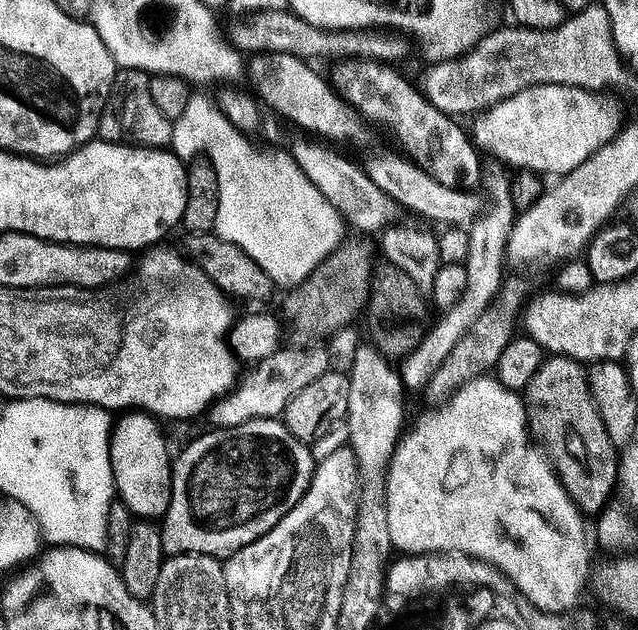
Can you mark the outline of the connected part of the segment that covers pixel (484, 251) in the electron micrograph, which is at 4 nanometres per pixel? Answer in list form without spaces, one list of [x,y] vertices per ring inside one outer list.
[[[488,172],[485,177],[486,196],[491,196],[490,204],[486,206],[481,219],[477,220],[469,229],[471,234],[471,246],[469,247],[469,259],[467,260],[467,274],[469,283],[465,287],[465,295],[461,295],[461,303],[457,307],[446,310],[439,322],[432,324],[426,330],[422,343],[418,349],[414,349],[410,355],[402,362],[401,374],[403,385],[407,391],[419,389],[426,390],[427,384],[433,379],[433,375],[449,359],[453,352],[453,347],[461,343],[461,339],[481,317],[484,311],[494,303],[499,295],[499,290],[505,284],[503,269],[505,270],[505,258],[507,256],[507,241],[510,239],[511,229],[514,227],[517,212],[514,203],[511,201],[511,182],[509,175],[503,173]]]

